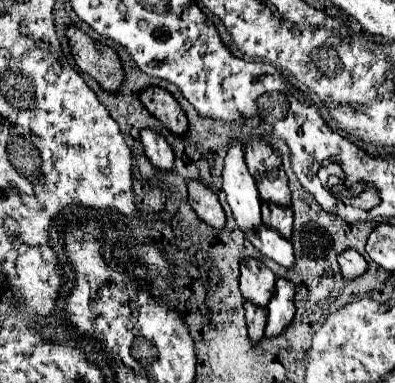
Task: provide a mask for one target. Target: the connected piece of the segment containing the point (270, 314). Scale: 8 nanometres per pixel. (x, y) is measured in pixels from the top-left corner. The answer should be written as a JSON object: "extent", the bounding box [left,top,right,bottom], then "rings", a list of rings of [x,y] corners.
{"extent":[265,280,295,338],"rings":[[[277,280],[273,298],[267,306],[267,328],[265,338],[277,338],[281,336],[295,316],[295,304],[293,304],[293,284],[287,280]]]}

